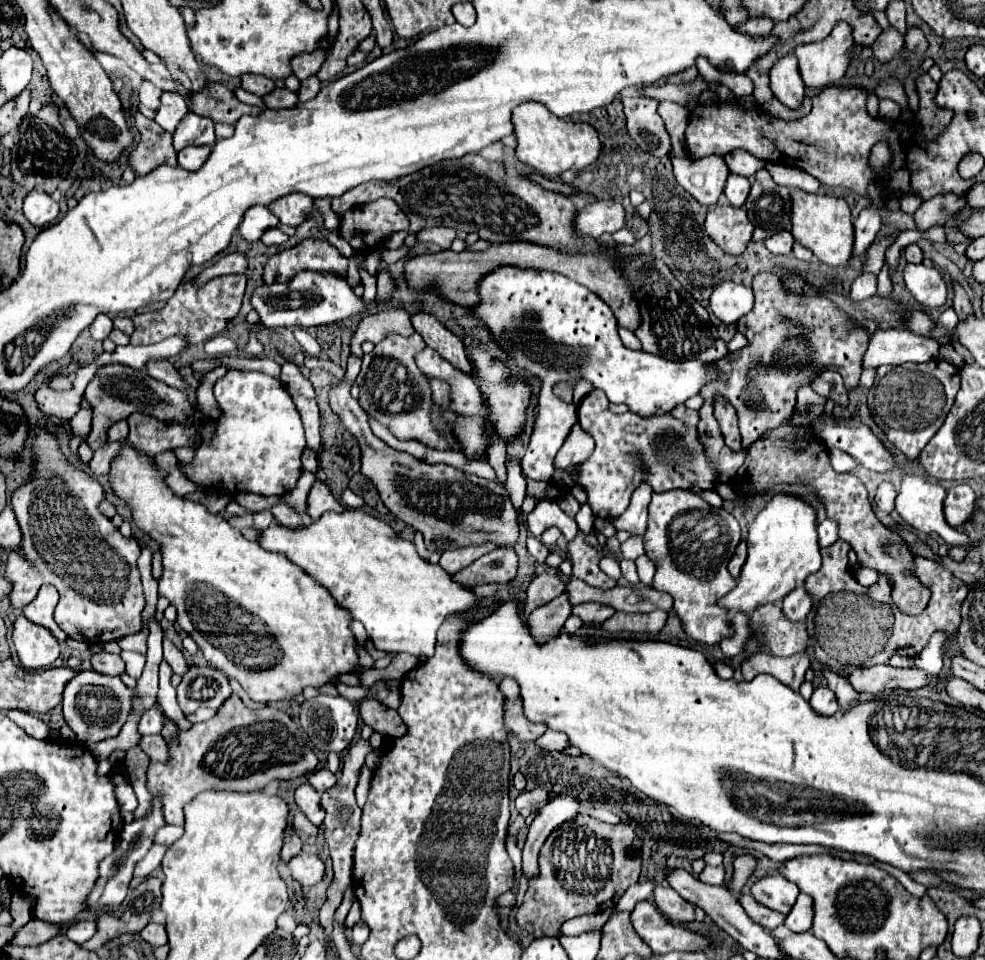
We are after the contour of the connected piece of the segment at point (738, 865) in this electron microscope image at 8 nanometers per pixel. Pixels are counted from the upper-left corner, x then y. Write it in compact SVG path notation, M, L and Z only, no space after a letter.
M739 855L733 861L733 879L725 885L731 893L741 893L741 889L747 885L749 877L753 875L757 867L757 859L753 855Z

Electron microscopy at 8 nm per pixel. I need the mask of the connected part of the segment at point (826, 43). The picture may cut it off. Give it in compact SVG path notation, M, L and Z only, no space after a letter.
M837 23L825 39L795 47L799 73L805 87L825 89L839 83L849 65L847 51L851 45L851 29L845 23Z

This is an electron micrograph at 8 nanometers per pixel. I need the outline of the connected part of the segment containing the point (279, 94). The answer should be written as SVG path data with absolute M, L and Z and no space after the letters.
M275 87L271 93L263 95L261 97L265 107L271 107L271 109L283 109L283 107L293 107L297 105L297 95L293 91L289 91L287 87Z

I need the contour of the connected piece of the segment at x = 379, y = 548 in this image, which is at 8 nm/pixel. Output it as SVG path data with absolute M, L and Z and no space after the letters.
M347 509L343 513L327 511L321 519L313 521L305 529L285 529L271 527L265 529L259 545L267 551L283 553L293 565L301 567L307 575L311 575L321 587L325 587L335 603L349 611L353 619L361 621L367 629L373 645L385 653L409 653L413 657L433 657L437 629L449 615L469 613L475 607L481 607L481 597L473 593L471 587L465 587L441 567L417 555L415 545L407 539L401 539L385 521L371 517L359 509Z

